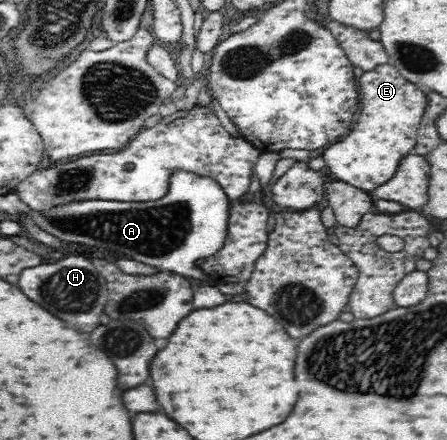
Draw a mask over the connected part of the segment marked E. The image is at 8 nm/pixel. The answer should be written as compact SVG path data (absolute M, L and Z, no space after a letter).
M389 63L364 71L358 83L362 105L358 120L344 139L326 147L323 157L326 167L339 181L370 192L394 179L402 157L414 149L427 99L419 86L400 75Z

